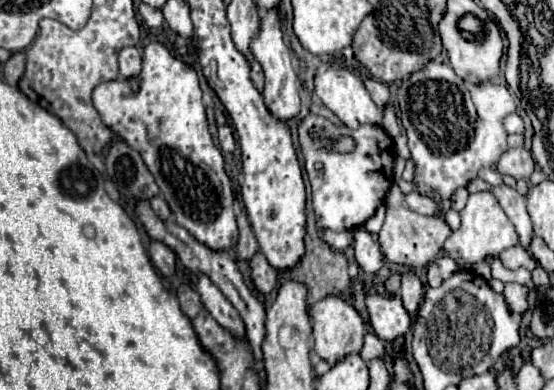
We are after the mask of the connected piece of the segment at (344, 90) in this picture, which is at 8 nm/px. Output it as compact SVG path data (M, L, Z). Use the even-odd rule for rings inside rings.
M329 66L315 76L315 96L349 128L381 124L381 112L359 76L347 68Z

